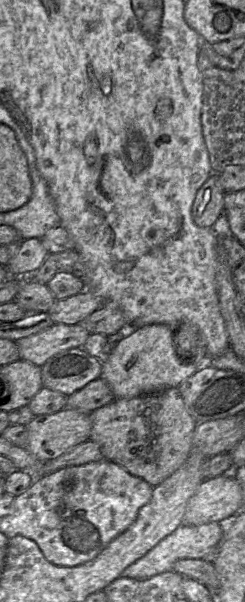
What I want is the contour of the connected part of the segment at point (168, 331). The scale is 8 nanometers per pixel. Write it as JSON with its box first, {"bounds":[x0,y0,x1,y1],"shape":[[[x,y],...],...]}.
{"bounds":[101,324,211,399],"shape":[[[166,324],[140,326],[112,349],[108,359],[102,363],[101,378],[107,382],[116,399],[133,398],[178,387],[200,367],[209,364],[211,357],[208,356],[203,340],[195,355],[187,358],[188,361],[178,356],[174,344],[175,329]]]}

